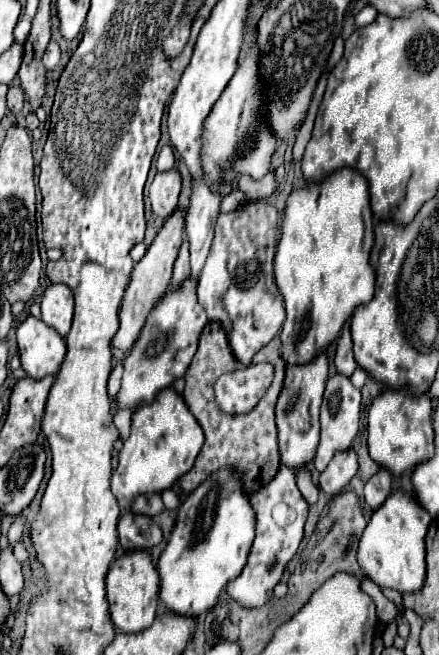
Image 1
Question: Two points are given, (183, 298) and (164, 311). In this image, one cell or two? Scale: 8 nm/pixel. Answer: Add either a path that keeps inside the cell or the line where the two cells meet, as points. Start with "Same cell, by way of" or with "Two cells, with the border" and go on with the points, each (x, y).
Same cell, by way of (173, 304)

